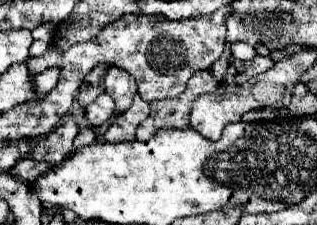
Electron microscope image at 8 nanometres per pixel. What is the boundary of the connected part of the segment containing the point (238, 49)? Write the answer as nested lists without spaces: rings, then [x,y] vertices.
[[[236,42],[231,46],[232,55],[239,60],[249,61],[256,56],[257,52],[254,47],[251,47],[244,42]]]

